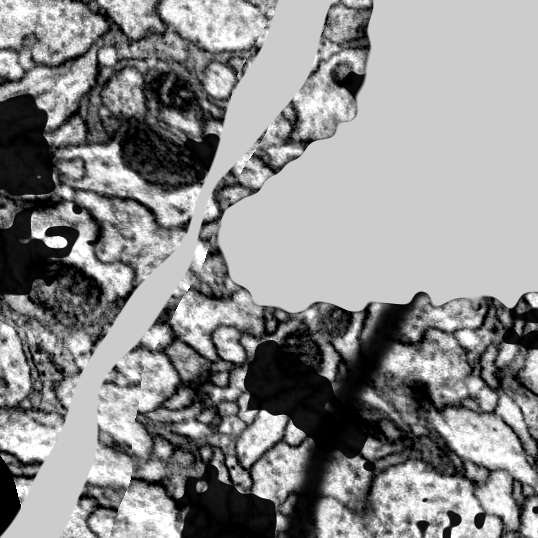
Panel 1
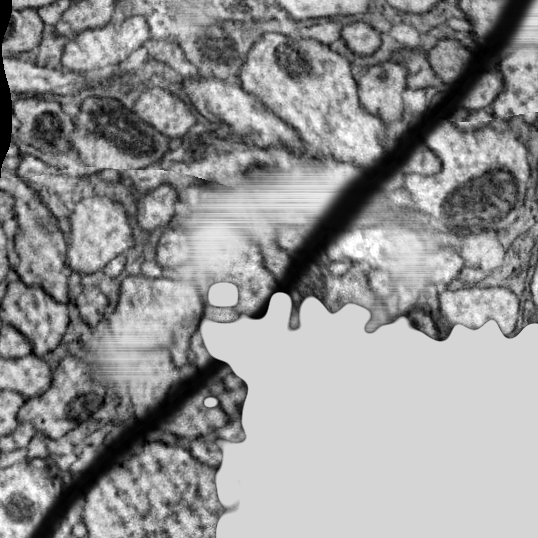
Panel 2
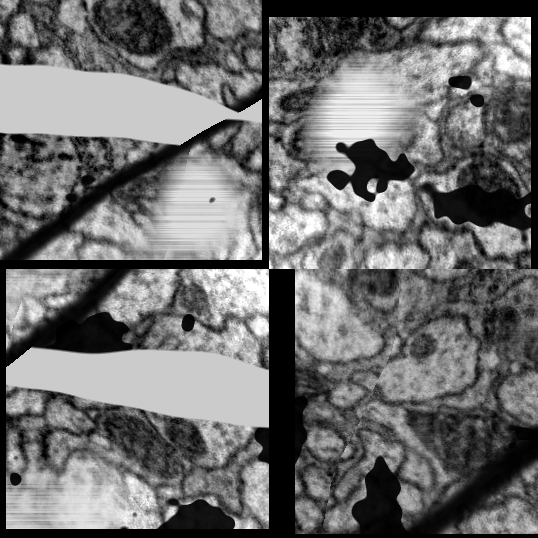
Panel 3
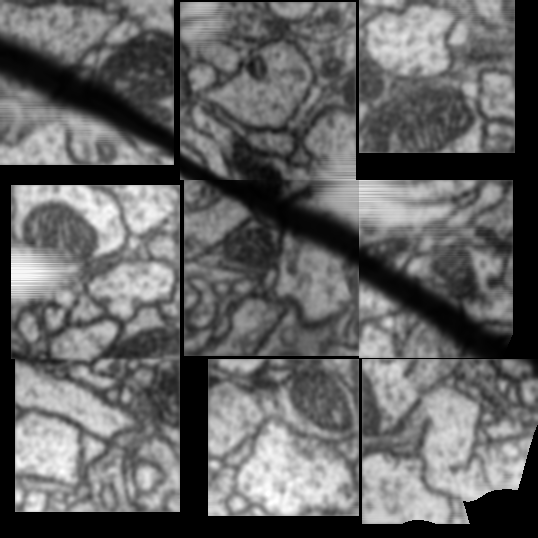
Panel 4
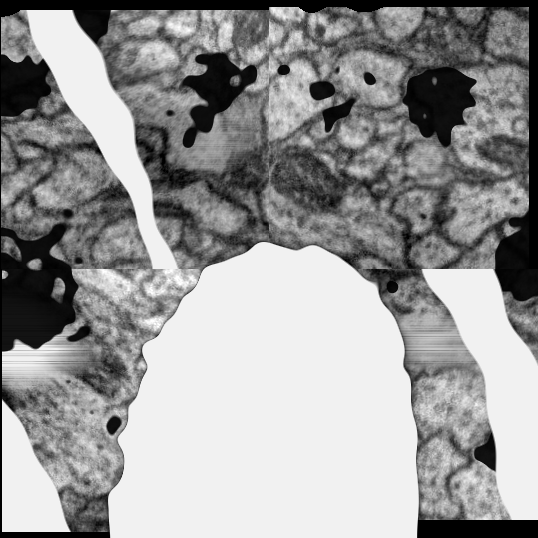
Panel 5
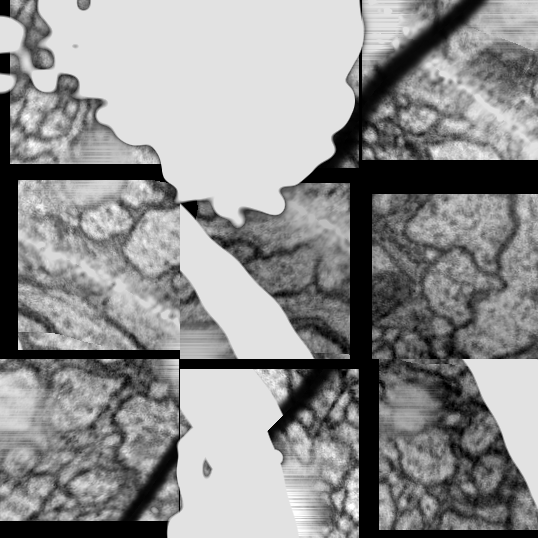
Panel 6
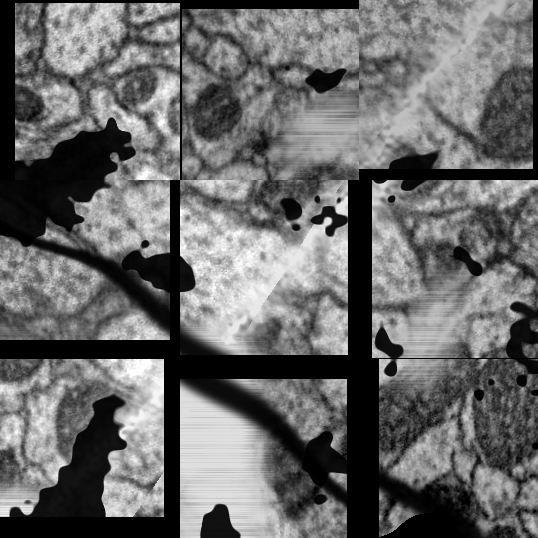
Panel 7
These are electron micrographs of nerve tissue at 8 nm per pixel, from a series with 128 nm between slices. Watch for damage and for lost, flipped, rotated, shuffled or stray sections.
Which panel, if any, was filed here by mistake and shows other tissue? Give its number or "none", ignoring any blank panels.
7

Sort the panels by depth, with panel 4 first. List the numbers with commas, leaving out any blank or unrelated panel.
4, 3, 1, 2, 6, 5

